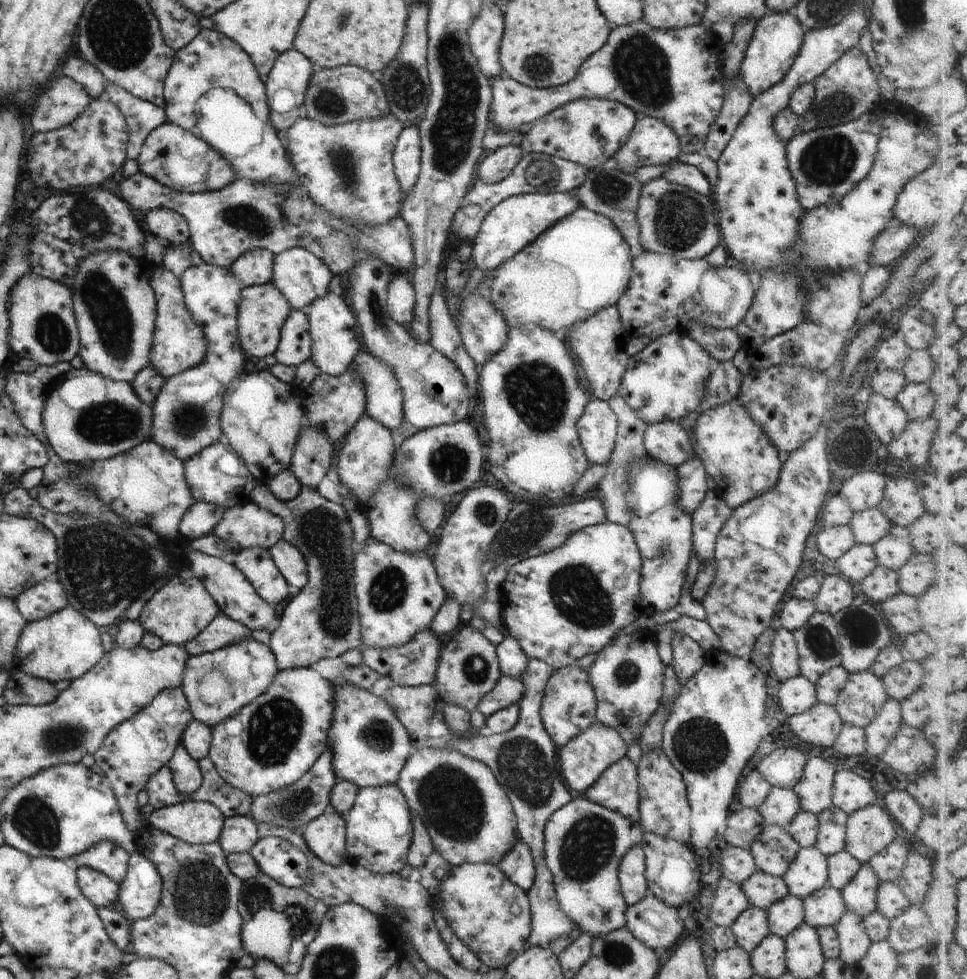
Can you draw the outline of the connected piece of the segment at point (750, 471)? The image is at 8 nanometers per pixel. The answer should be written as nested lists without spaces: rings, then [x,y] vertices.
[[[735,398],[701,415],[692,436],[694,452],[709,474],[712,488],[732,510],[768,492],[779,481],[783,456]]]

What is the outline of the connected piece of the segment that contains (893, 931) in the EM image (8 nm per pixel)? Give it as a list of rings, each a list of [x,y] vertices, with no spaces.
[[[910,905],[900,916],[890,919],[887,941],[898,953],[936,945],[936,934],[928,915]]]

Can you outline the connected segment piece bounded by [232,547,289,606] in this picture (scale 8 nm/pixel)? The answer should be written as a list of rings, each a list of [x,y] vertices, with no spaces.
[[[254,547],[238,551],[232,564],[244,573],[258,596],[268,604],[274,606],[288,598],[289,584],[276,568],[268,549]]]

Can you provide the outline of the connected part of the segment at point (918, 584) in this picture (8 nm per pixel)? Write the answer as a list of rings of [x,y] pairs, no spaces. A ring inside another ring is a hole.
[[[914,552],[897,571],[901,592],[913,597],[924,594],[935,583],[935,566],[931,555]]]

